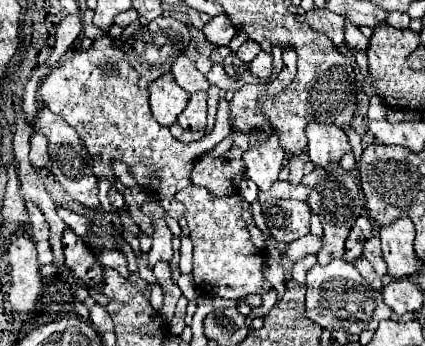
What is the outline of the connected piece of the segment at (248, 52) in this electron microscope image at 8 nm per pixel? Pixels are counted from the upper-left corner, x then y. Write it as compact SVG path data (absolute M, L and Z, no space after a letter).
M246 40L240 50L236 52L236 56L242 60L242 62L252 62L252 58L256 58L256 54L260 52L260 44L256 44L254 40Z

